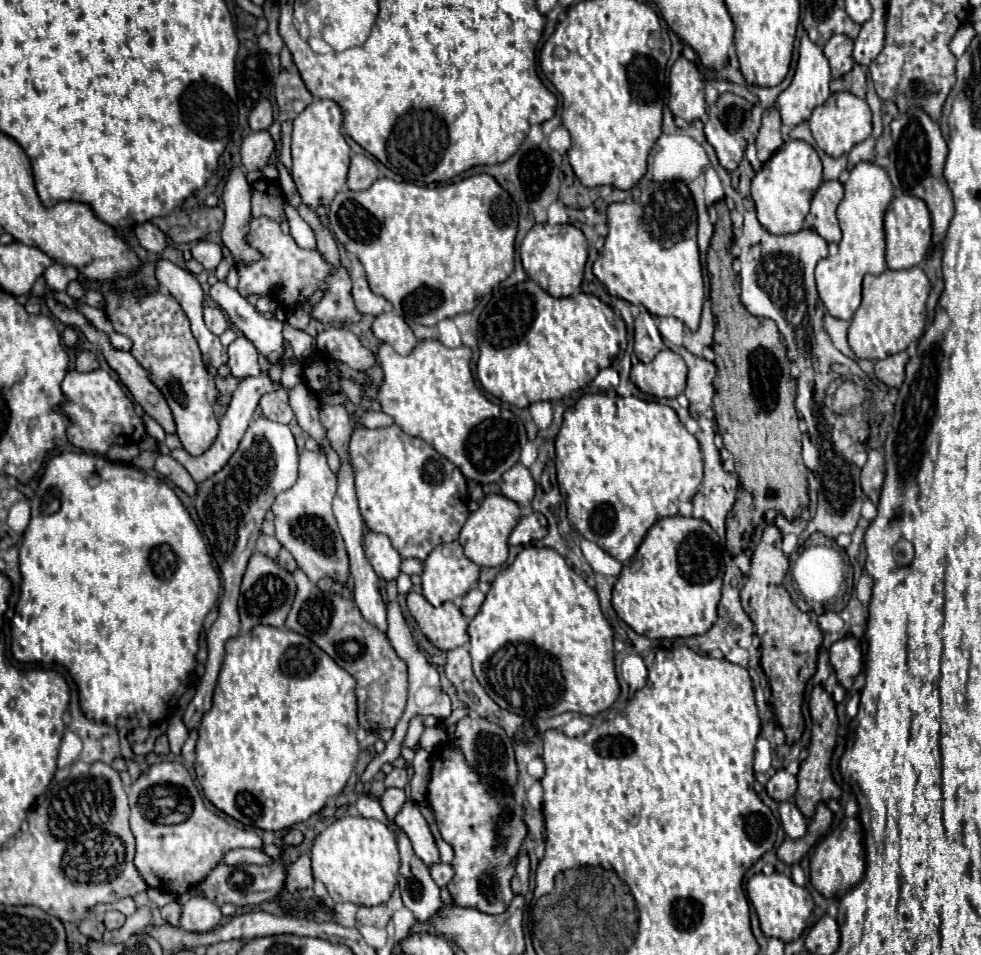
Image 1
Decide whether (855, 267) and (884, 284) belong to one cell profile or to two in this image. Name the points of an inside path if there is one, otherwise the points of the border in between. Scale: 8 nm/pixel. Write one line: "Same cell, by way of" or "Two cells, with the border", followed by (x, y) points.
Two cells, with the border (849, 321), (852, 321), (856, 310), (860, 307), (864, 276), (866, 274), (880, 275), (887, 269)

